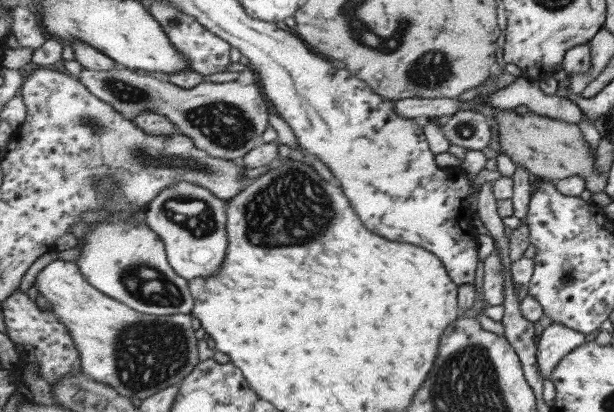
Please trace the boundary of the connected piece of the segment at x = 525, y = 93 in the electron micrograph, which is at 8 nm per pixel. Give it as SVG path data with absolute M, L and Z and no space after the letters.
M520 76L505 88L491 92L487 100L481 101L501 110L514 109L517 105L523 105L530 113L569 124L578 125L583 120L587 120L579 107L569 99L543 95L537 86L537 81L529 81Z

